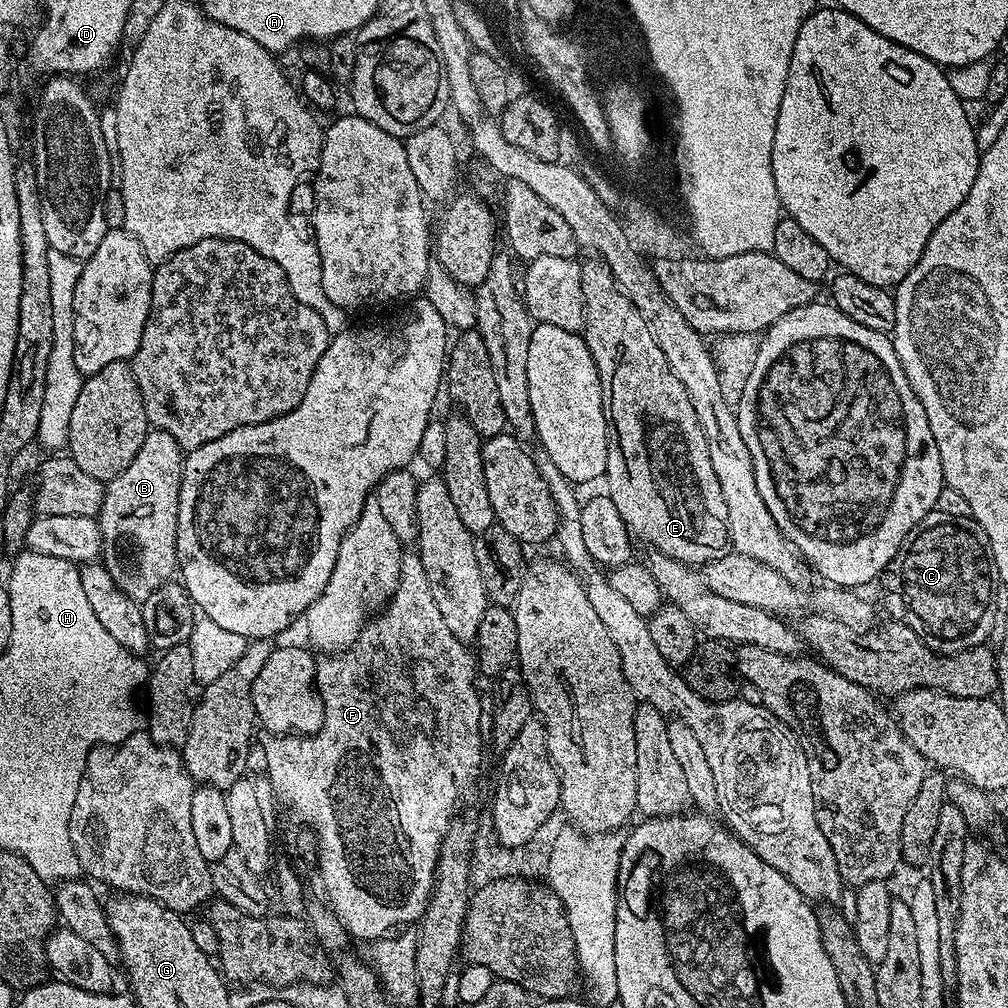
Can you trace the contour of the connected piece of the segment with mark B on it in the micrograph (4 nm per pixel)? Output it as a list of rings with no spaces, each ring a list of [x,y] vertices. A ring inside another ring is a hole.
[[[152,428],[134,462],[107,481],[98,513],[102,563],[116,585],[131,600],[143,602],[177,575],[178,494],[186,452],[170,434]]]

